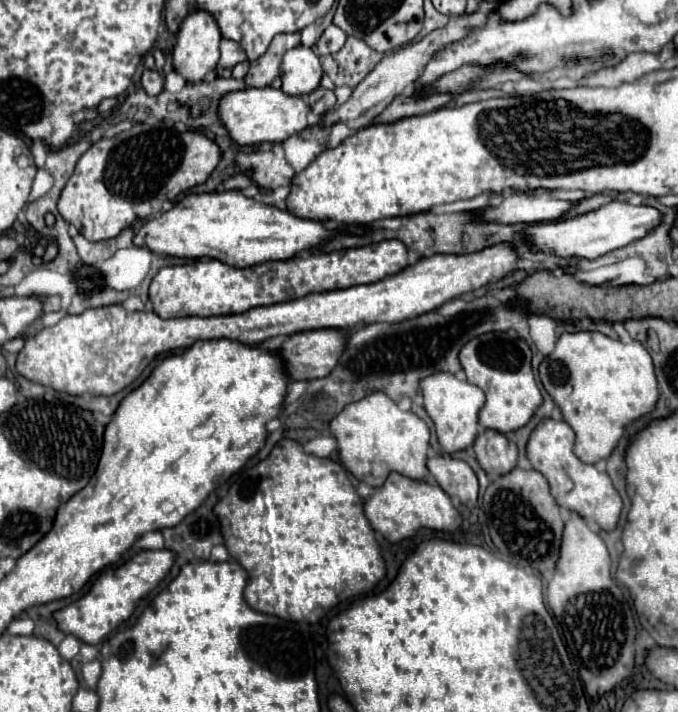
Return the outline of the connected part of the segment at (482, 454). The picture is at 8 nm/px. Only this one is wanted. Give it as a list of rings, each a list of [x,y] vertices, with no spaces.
[[[483,431],[473,445],[481,469],[497,479],[517,467],[517,445],[499,431]]]

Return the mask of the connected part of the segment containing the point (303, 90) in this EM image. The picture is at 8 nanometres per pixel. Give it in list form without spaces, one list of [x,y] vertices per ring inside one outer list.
[[[293,47],[283,57],[283,91],[291,97],[309,95],[319,87],[323,69],[319,57],[309,47]]]

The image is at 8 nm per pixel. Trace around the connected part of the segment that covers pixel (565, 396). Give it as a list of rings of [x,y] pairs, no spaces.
[[[597,331],[563,333],[555,351],[539,365],[539,377],[577,435],[575,455],[589,465],[609,459],[629,423],[649,415],[659,401],[659,385],[649,351],[639,341],[621,343]]]

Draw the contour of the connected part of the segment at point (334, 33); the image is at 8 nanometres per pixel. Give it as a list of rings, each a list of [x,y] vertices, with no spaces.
[[[329,25],[329,27],[325,29],[325,33],[321,35],[321,39],[317,41],[317,51],[319,51],[319,55],[331,55],[331,53],[339,51],[339,49],[343,47],[345,39],[347,39],[347,35],[345,35],[339,27]]]

